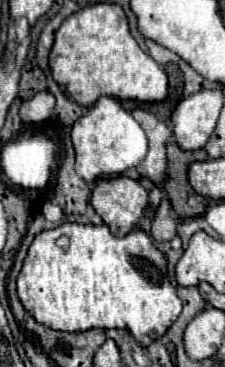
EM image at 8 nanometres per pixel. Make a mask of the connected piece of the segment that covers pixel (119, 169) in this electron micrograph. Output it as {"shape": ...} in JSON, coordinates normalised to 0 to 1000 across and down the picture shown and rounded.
{"shape":[[[453,262],[356,327],[338,327],[320,349],[320,392],[338,409],[338,469],[391,501],[542,480],[569,458],[604,458],[658,414],[658,381],[631,343],[516,267],[489,262]]]}

